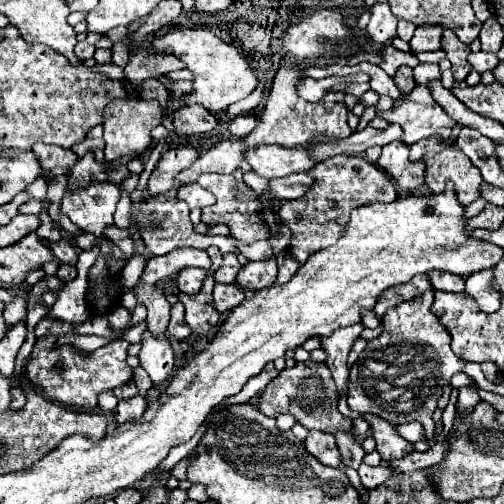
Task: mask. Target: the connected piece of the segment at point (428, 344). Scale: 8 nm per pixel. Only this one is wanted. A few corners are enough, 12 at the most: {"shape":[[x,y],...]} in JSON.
{"shape":[[434,288],[384,314],[350,368],[348,406],[430,438],[466,366]]}

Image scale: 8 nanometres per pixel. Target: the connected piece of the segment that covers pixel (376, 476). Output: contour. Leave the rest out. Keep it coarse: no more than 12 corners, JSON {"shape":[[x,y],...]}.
{"shape":[[360,464],[358,476],[366,490],[378,488],[396,472],[388,464]]}

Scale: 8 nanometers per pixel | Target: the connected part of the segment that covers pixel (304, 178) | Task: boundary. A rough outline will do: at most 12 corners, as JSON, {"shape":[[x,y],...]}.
{"shape":[[298,172],[270,180],[270,196],[296,200],[312,188],[312,176]]}

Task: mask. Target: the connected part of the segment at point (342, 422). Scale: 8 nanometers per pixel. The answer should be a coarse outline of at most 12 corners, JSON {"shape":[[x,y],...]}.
{"shape":[[324,362],[282,370],[258,410],[304,428],[352,430]]}

